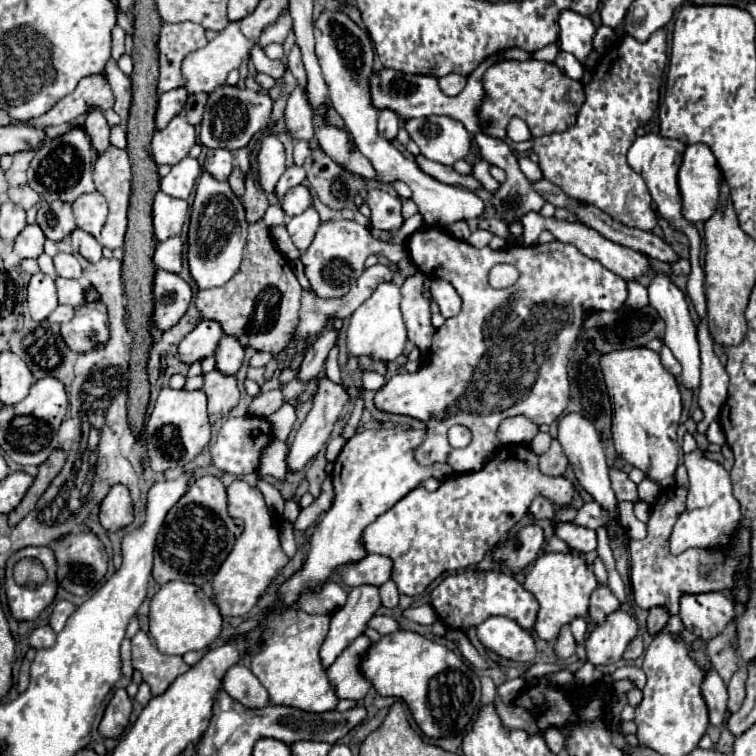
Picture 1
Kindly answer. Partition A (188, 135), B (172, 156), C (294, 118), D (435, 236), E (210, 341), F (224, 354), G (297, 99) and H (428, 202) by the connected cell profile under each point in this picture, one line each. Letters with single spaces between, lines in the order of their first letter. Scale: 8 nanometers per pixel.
A B
C G
D
E
F
H

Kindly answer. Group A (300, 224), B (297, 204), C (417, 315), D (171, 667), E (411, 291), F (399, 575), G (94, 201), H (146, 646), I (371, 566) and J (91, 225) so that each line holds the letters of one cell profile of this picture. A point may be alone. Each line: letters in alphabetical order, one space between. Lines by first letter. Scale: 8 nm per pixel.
A
B
C E
D H
F
G J
I

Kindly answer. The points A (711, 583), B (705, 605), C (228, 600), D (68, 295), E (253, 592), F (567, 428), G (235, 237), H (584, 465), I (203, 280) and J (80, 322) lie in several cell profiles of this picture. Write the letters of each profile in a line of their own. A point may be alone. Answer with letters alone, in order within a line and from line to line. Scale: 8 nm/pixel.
A
B
C E
D
F H
G I
J

